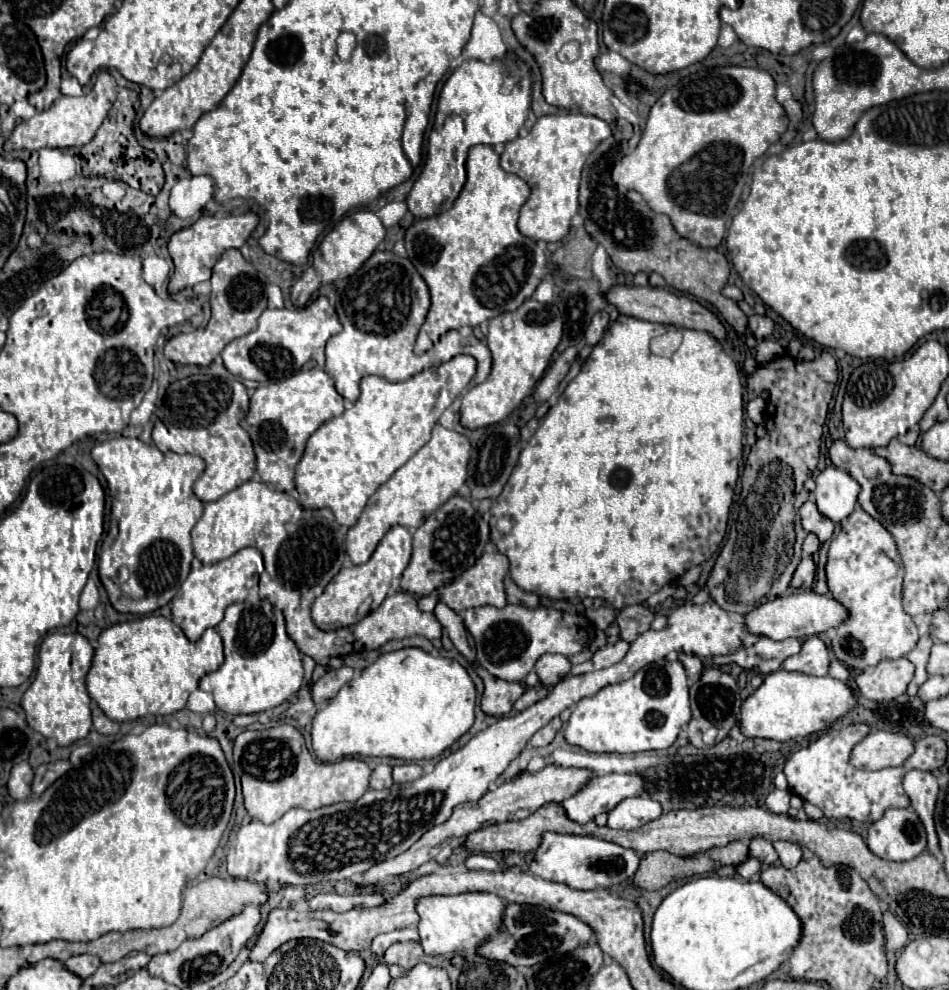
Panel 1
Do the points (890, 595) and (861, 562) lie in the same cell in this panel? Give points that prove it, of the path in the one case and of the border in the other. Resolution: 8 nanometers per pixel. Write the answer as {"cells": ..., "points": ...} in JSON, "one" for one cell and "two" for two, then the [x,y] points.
{"cells":"one","points":[[868,584]]}

